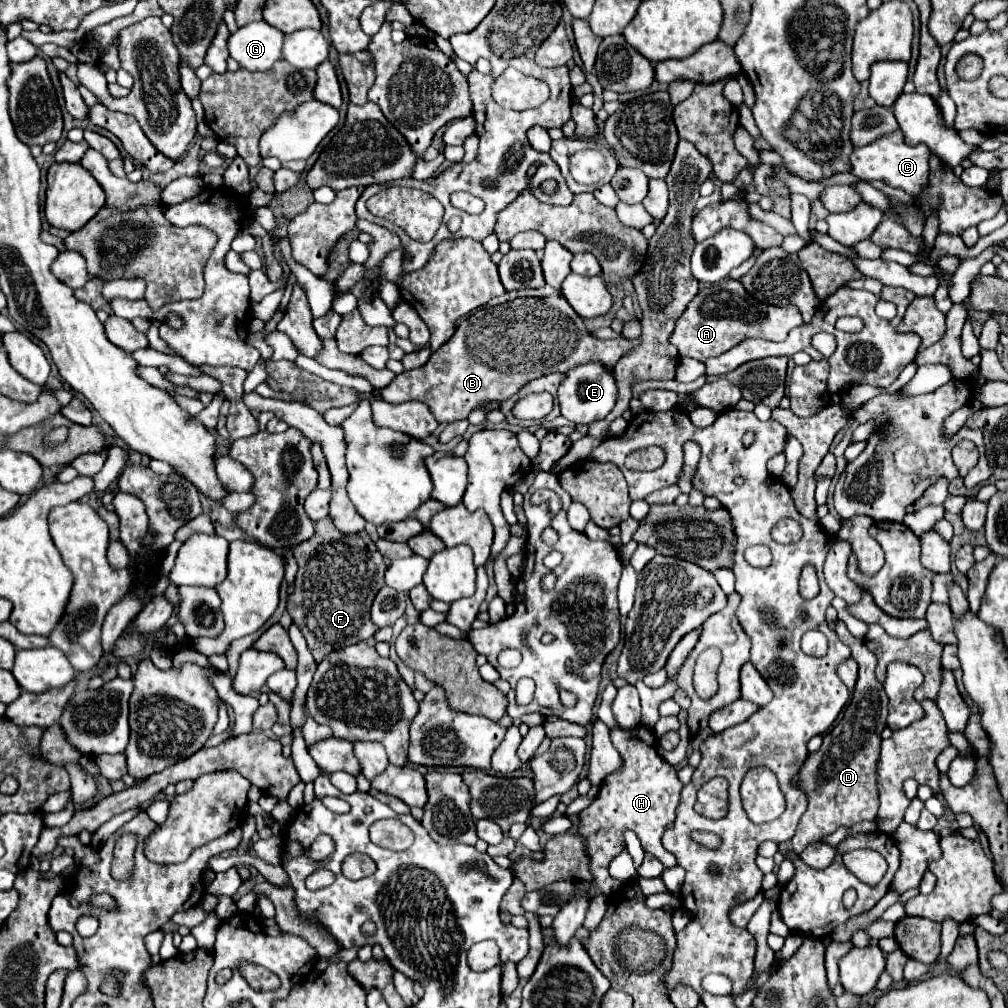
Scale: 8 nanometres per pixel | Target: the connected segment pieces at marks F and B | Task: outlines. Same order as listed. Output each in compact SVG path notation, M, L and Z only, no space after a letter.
M324 518L314 524L314 536L292 548L292 552L298 562L298 574L294 580L294 592L288 598L288 614L292 616L292 622L302 630L314 660L320 662L332 650L372 638L378 628L370 620L370 606L378 590L384 586L386 564L370 536L366 532L342 534L332 526L330 518Z
M562 296L518 298L494 308L480 308L464 318L454 336L430 356L418 370L404 370L386 388L380 398L390 404L420 400L430 406L440 424L466 420L470 412L486 402L502 402L516 394L526 382L550 372L568 372L586 362L602 362L608 368L638 346L640 338L594 338L582 318Z

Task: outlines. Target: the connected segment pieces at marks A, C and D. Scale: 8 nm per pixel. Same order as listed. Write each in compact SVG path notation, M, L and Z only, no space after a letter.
M720 280L718 284L706 286L694 296L686 306L686 312L676 320L676 328L670 336L670 342L678 348L680 356L696 358L706 362L708 358L720 356L732 346L740 344L746 338L764 338L764 340L784 340L788 332L802 324L800 310L794 304L770 306L754 300L738 280Z
M900 130L888 132L886 136L880 136L878 140L862 148L854 148L854 152L850 154L850 164L852 164L850 172L860 180L866 180L866 182L882 180L892 188L902 188L910 196L918 196L928 182L928 172L930 172L928 156L930 156L930 148L926 148L926 144L908 146L904 144Z
M842 620L836 622L836 634L838 638L852 650L852 658L858 662L860 670L858 670L858 682L856 682L856 688L854 688L854 696L842 716L842 720L824 736L824 742L820 746L820 750L808 754L806 758L806 764L802 764L800 768L800 774L798 778L792 782L798 790L802 790L808 798L808 810L806 814L802 816L802 826L796 828L796 834L794 838L788 842L788 844L779 844L779 851L785 854L790 848L794 852L802 852L808 844L816 842L816 840L822 840L830 834L834 834L840 826L854 826L862 820L874 820L876 814L878 814L878 774L876 774L876 768L878 768L878 756L880 756L880 742L882 742L882 728L886 726L886 716L888 716L888 696L884 692L884 686L876 680L874 676L874 666L876 666L876 656L864 646L862 640L856 640L846 624Z

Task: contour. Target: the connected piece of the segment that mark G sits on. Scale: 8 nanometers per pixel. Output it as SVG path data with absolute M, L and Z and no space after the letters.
M264 20L238 28L228 38L228 52L240 68L250 72L266 72L282 56L284 34Z

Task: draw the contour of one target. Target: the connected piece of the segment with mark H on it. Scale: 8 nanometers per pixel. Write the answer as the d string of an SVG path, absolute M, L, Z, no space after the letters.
M636 726L632 730L610 728L610 738L612 738L614 748L624 758L624 768L616 774L610 774L604 780L604 784L602 784L600 792L596 794L596 798L592 800L592 804L580 812L580 824L578 824L578 832L576 832L578 836L582 836L586 840L586 854L590 856L588 870L592 874L592 880L590 880L592 886L586 892L594 892L594 896L598 896L598 894L610 896L622 886L620 880L610 878L608 866L610 866L612 858L622 852L626 830L632 830L638 836L646 854L656 856L666 866L676 864L674 856L662 846L660 838L664 834L666 824L674 822L674 818L676 818L674 810L678 806L680 790L684 786L676 776L676 768L670 766L658 754L654 730L650 730L646 726Z

